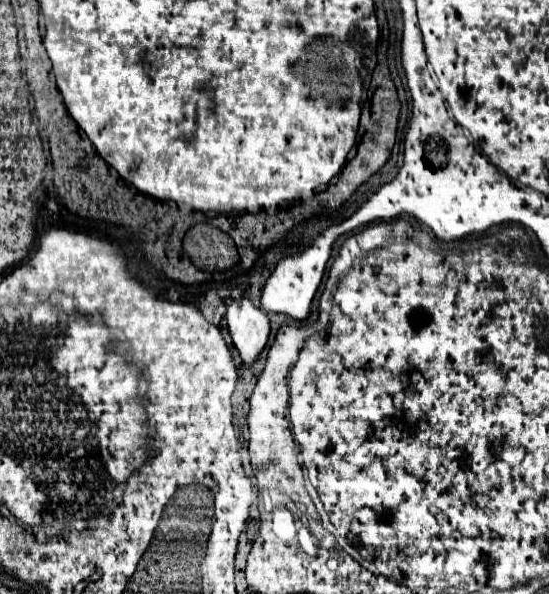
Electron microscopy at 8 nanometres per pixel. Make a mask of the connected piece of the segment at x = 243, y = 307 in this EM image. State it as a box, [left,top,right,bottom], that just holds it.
[226,299,270,363]

